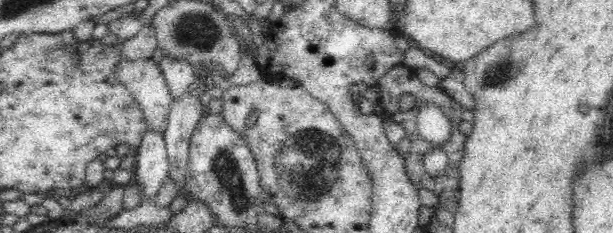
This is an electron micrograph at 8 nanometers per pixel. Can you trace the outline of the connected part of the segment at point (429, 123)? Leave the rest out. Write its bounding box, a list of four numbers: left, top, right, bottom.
[417,102,451,144]

